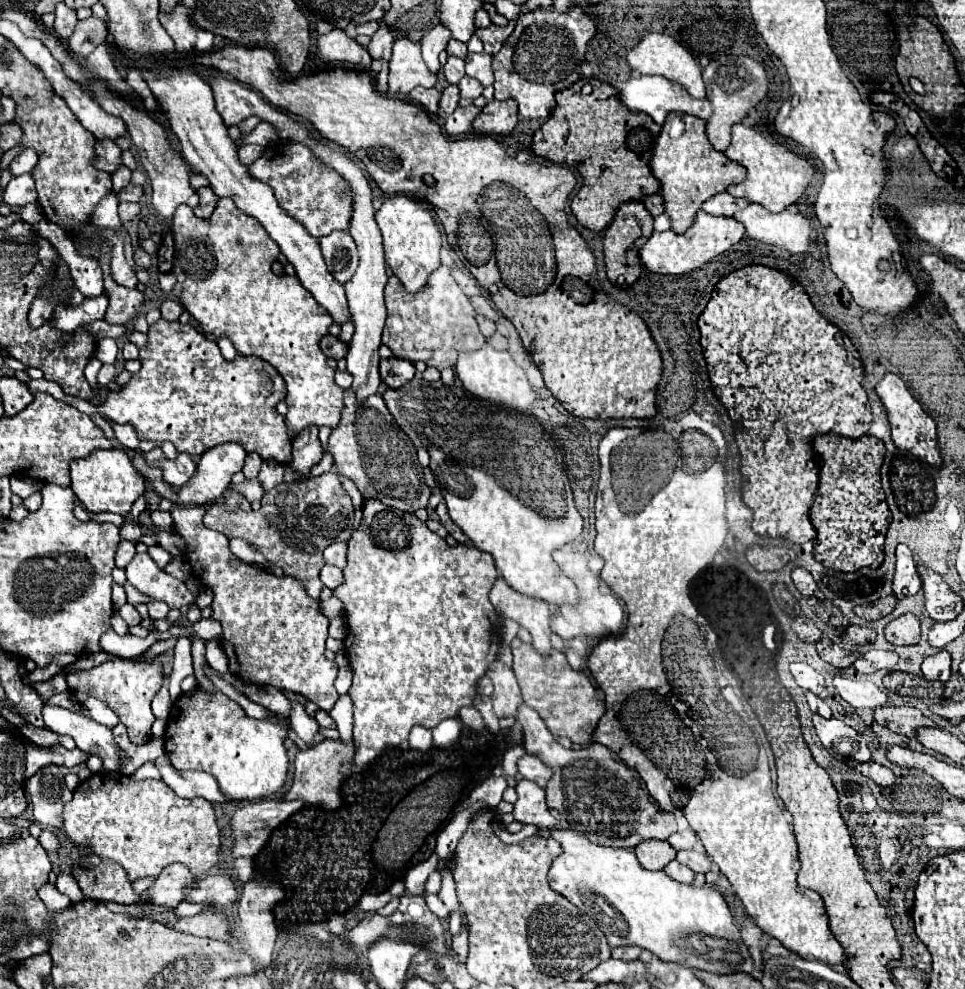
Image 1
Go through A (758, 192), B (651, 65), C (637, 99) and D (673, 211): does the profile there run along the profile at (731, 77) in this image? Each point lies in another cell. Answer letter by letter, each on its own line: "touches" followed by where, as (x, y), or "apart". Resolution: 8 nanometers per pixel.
A: touches (730, 135)
B: touches (703, 82)
C: touches (711, 107)
D: touches (709, 141)

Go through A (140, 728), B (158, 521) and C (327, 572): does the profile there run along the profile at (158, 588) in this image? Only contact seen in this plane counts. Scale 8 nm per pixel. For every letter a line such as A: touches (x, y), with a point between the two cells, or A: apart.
A: apart
B: apart
C: apart

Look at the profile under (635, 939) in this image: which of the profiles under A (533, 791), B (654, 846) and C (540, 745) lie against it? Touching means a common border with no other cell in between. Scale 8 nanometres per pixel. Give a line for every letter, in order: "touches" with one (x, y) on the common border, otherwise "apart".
A: touches (559, 828)
B: touches (641, 865)
C: touches (598, 843)

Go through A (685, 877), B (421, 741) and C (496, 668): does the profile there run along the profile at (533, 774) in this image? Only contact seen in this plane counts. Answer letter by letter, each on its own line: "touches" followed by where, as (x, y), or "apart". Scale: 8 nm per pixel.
A: apart
B: apart
C: apart

